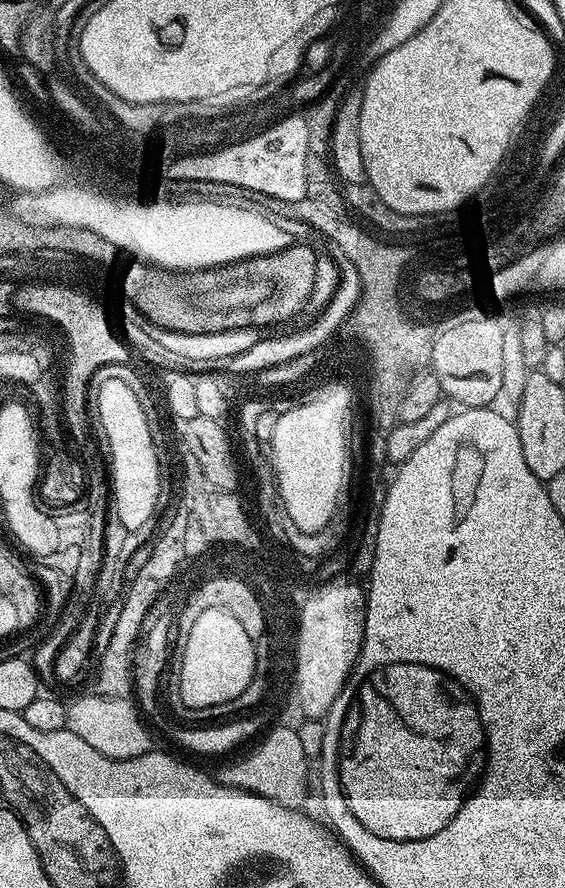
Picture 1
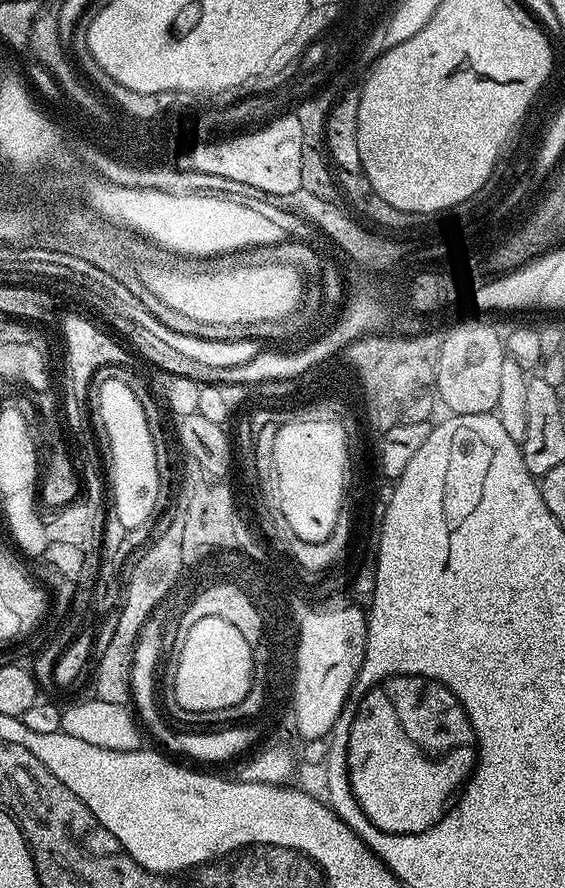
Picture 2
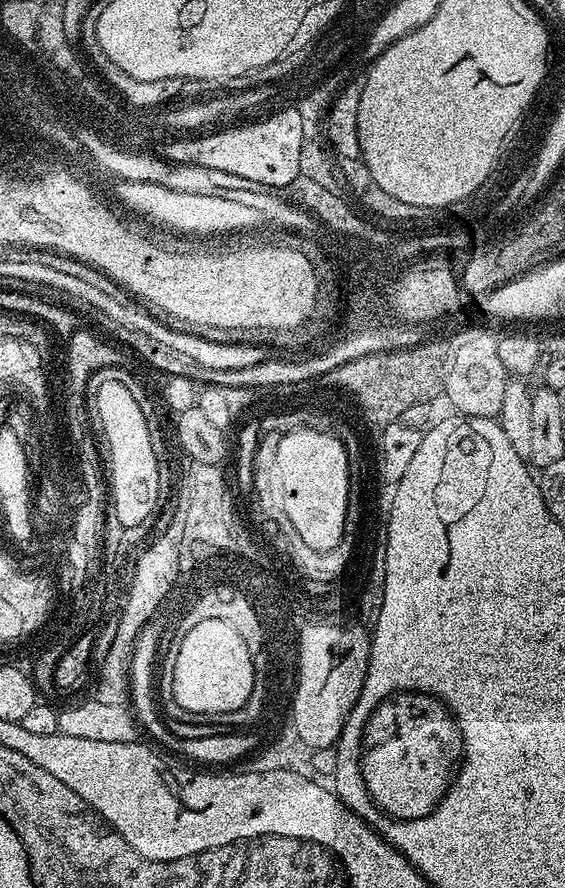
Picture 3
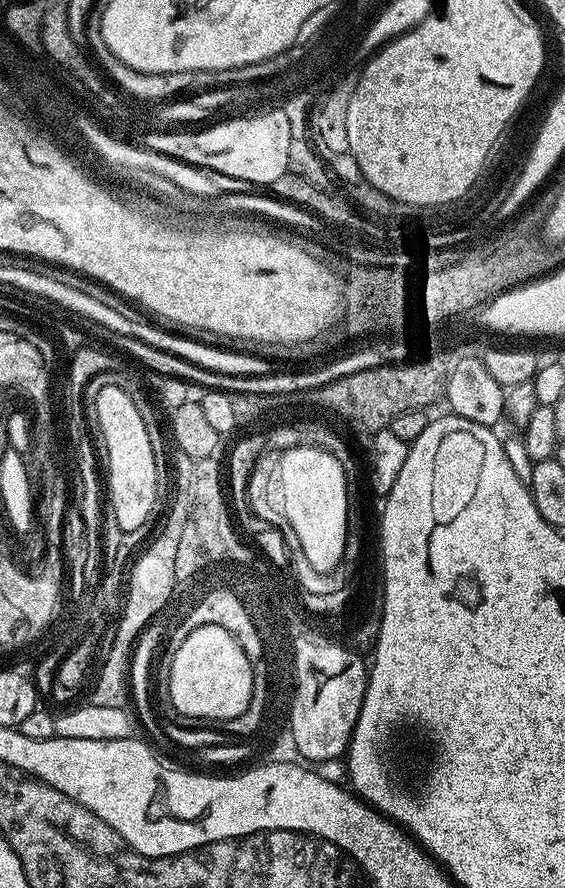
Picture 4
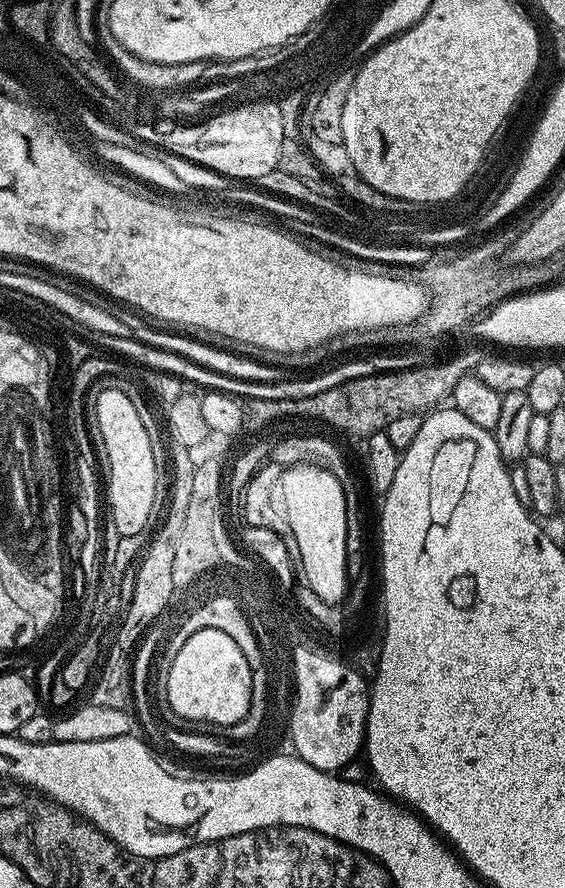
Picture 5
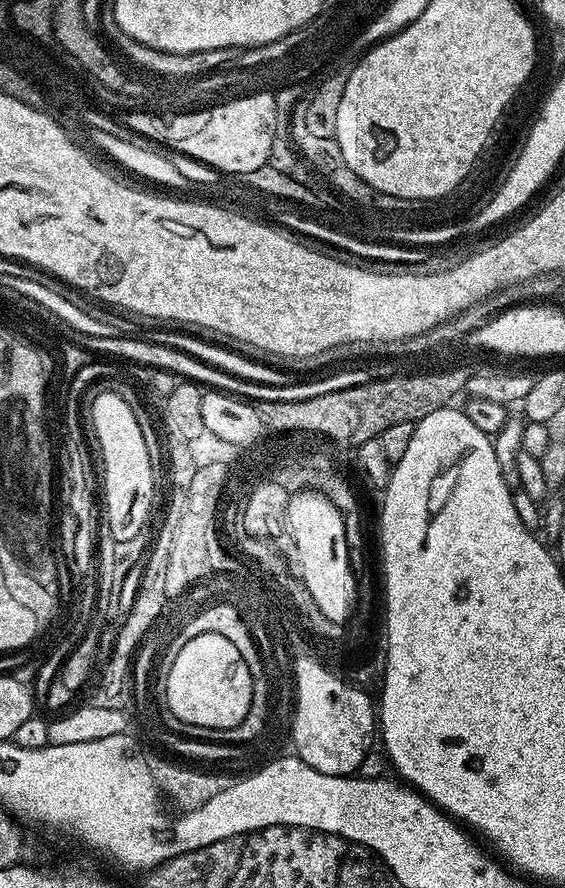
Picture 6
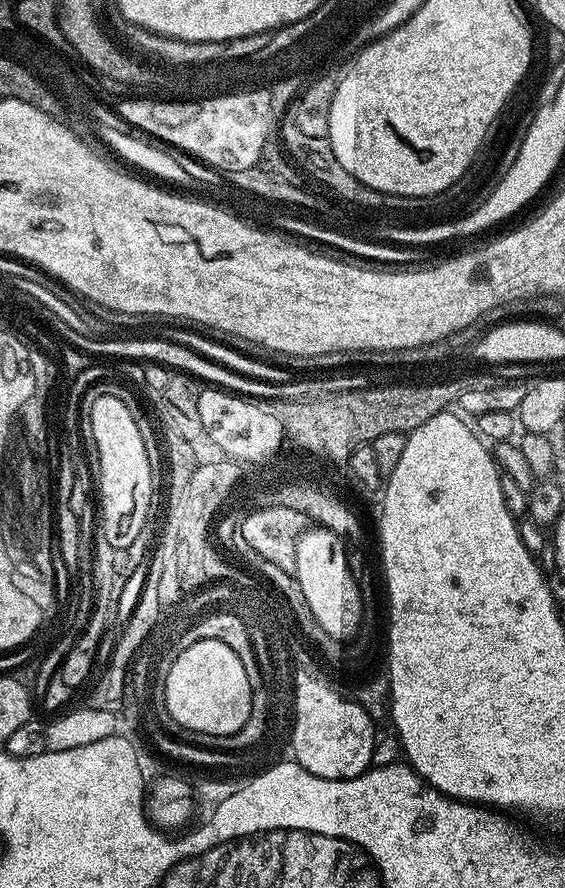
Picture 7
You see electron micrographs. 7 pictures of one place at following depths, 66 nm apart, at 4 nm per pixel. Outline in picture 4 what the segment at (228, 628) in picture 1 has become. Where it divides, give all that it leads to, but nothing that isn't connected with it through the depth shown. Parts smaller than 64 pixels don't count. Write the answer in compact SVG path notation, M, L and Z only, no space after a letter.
M202 626L188 632L170 666L169 696L184 715L230 720L247 710L253 692L251 664L238 642L222 626Z

